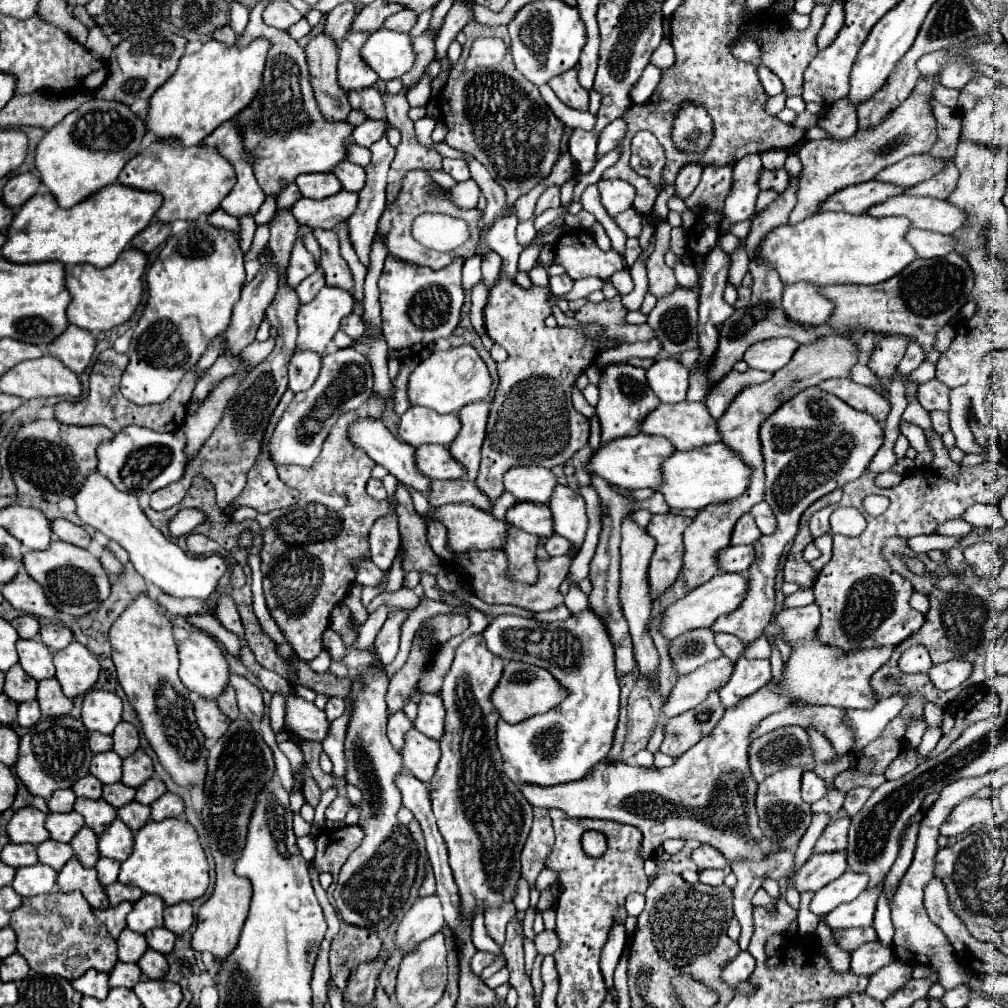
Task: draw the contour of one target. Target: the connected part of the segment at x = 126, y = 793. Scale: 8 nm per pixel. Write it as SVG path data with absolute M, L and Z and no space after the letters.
M121 782L107 784L103 788L103 800L109 802L113 808L121 808L121 806L133 802L133 798L135 798L135 788L129 788L129 786L121 784Z

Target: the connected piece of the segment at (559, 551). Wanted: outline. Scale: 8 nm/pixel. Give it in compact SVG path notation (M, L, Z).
M551 536L547 542L545 542L545 550L547 550L547 554L549 556L563 556L565 552L569 552L569 548L571 548L571 544L565 540L565 538L561 538L561 536Z

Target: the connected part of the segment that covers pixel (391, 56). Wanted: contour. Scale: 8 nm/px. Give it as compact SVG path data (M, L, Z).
M381 28L369 36L361 48L361 56L381 80L401 78L413 68L417 58L413 52L413 38L387 28Z

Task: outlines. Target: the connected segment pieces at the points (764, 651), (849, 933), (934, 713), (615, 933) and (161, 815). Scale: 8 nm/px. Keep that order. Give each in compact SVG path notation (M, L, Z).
M767 638L755 640L755 642L745 650L745 658L749 658L749 660L753 660L753 658L763 658L763 660L771 658L771 644L769 644L769 640L767 640Z
M841 928L841 930L833 930L833 938L835 944L849 954L853 954L863 944L879 942L873 928Z
M925 704L925 718L927 726L937 726L941 722L941 710L935 704Z
M623 922L615 924L615 928L611 928L611 936L607 938L607 944L603 946L603 954L601 954L601 972L605 976L605 984L607 988L611 988L613 984L613 972L615 966L621 958L621 952L625 948L625 926Z
M165 792L159 800L155 800L155 804L151 804L153 822L161 822L165 818L181 818L181 816L183 816L183 800L173 792Z

